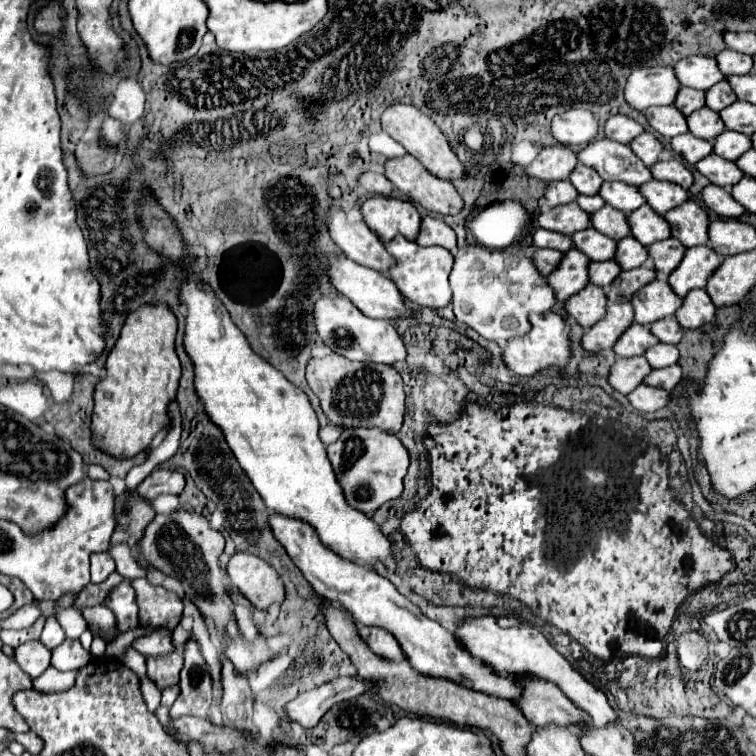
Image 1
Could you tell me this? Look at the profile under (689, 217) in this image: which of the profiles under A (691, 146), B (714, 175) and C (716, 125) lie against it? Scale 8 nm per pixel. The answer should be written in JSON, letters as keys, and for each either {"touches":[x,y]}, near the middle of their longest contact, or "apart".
{"A":"apart","B":"apart","C":"apart"}

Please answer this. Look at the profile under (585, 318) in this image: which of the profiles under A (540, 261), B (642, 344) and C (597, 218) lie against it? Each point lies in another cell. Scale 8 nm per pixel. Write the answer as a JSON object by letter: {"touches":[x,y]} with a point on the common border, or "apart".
{"A":"apart","B":"apart","C":"apart"}

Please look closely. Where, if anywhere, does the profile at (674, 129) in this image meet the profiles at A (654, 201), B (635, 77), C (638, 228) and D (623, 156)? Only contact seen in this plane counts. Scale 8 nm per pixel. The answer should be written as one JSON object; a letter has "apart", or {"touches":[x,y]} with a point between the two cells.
{"A":"apart","B":{"touches":[657,105]},"C":"apart","D":"apart"}

